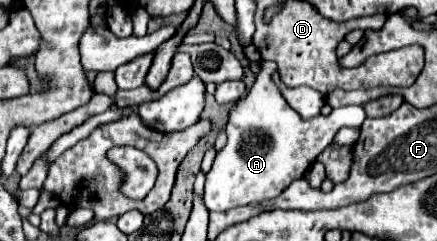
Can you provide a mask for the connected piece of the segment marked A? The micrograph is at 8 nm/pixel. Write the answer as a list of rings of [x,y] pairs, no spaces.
[[[265,62],[265,72],[257,76],[253,88],[241,96],[229,110],[227,144],[217,152],[213,168],[205,180],[205,206],[213,212],[263,202],[279,196],[293,180],[305,176],[315,158],[331,144],[333,136],[343,126],[361,126],[365,116],[363,106],[343,106],[329,116],[301,118],[277,86],[271,82],[271,74],[277,68],[273,62]]]

